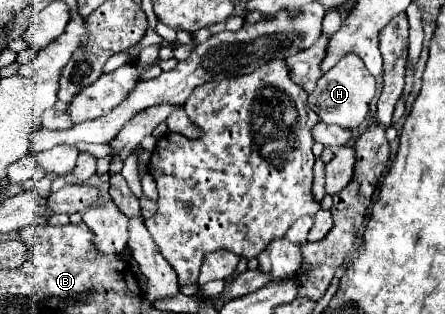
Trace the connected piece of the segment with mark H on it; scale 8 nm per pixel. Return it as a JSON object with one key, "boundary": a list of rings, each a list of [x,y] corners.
{"boundary":[[[347,54],[341,58],[315,86],[315,90],[309,94],[309,106],[319,116],[321,122],[337,124],[347,130],[355,130],[361,126],[369,114],[369,104],[375,96],[375,78],[369,74],[365,64],[359,56]]]}

